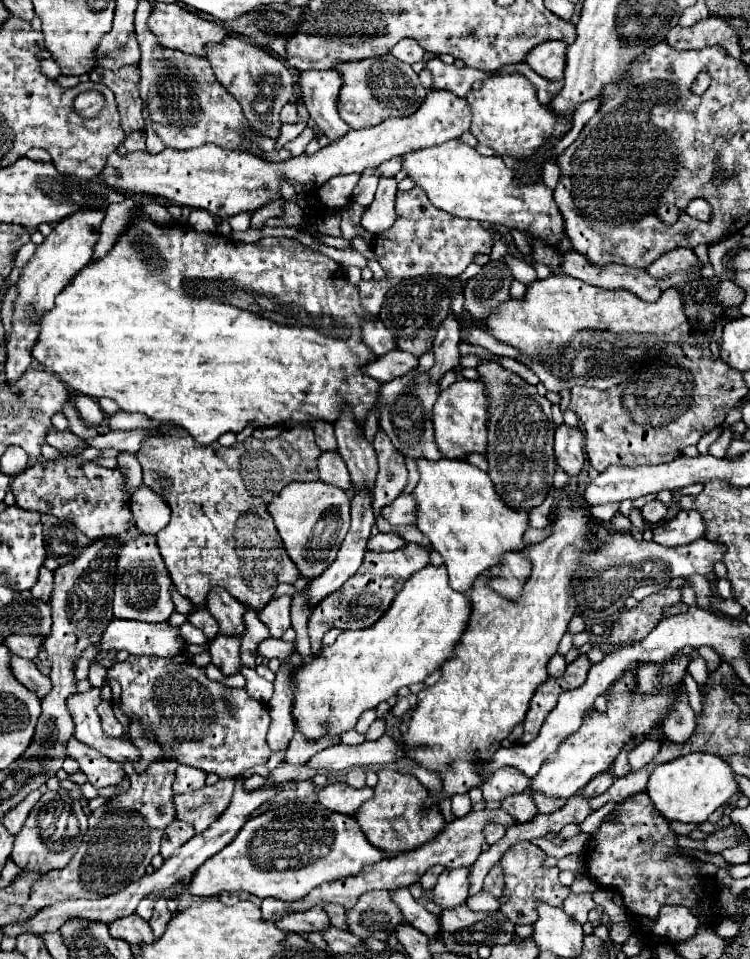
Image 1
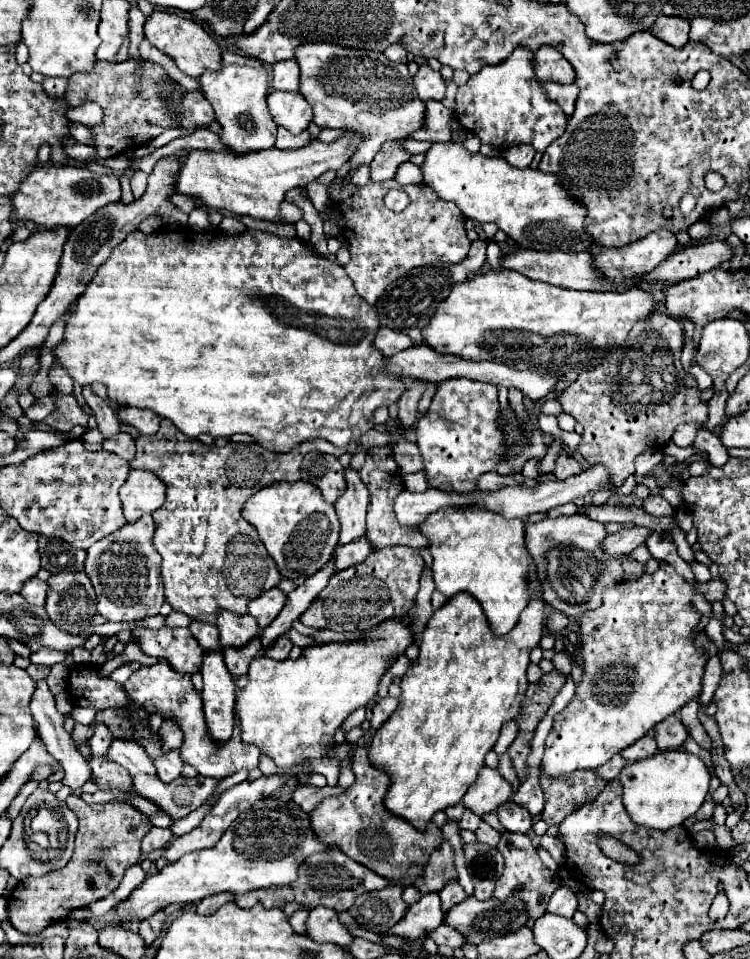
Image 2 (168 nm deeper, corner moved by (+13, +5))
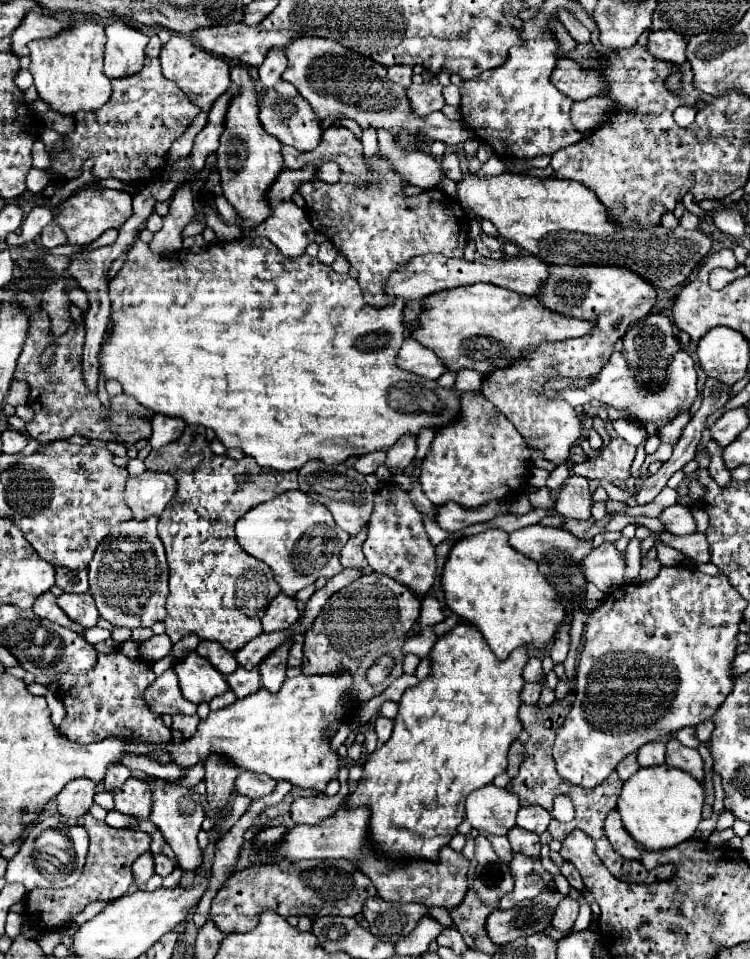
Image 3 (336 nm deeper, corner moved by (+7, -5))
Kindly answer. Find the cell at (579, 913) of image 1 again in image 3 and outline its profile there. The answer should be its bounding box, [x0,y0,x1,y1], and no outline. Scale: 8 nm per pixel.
[552,897,578,933]

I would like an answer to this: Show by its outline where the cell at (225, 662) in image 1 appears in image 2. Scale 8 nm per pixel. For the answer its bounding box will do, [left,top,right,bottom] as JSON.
[202,651,236,743]

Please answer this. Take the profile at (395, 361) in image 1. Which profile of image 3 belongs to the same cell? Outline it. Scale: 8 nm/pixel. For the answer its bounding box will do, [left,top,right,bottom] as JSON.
[540,349,696,435]

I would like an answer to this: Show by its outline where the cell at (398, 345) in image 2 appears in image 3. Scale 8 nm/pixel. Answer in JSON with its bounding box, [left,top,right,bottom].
[396,337,446,379]

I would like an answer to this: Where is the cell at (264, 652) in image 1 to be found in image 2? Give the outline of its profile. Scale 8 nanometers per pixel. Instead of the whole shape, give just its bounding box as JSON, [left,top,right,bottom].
[264,635,294,661]

